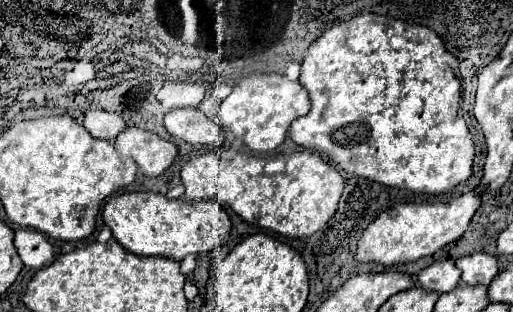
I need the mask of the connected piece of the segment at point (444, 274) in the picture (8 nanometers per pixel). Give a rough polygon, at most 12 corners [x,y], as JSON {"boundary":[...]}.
{"boundary":[[436,261],[418,275],[422,289],[438,295],[456,289],[460,269]]}

